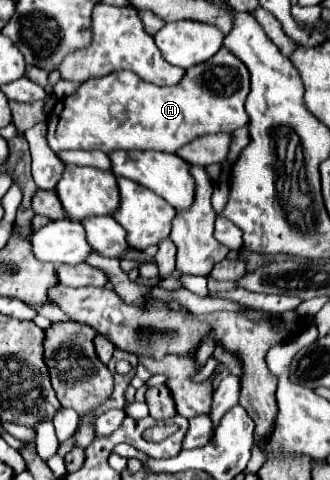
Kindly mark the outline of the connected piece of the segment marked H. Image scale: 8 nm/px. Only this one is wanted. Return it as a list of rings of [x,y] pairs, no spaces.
[[[221,49],[217,57],[211,57],[205,61],[205,65],[195,65],[193,69],[187,69],[185,81],[175,87],[157,87],[149,85],[147,81],[141,81],[135,73],[129,71],[117,71],[109,73],[105,77],[89,79],[77,89],[77,93],[59,99],[53,111],[49,113],[47,121],[47,143],[55,153],[71,151],[71,149],[83,149],[83,151],[105,151],[113,153],[117,149],[123,151],[163,151],[163,153],[177,153],[185,143],[193,141],[199,135],[205,133],[231,133],[239,127],[243,127],[249,121],[249,115],[245,111],[245,99],[251,89],[251,75],[245,63],[239,61],[229,49]]]

